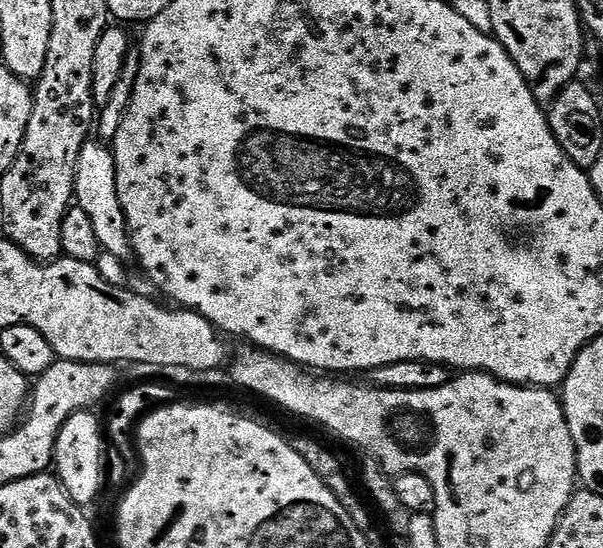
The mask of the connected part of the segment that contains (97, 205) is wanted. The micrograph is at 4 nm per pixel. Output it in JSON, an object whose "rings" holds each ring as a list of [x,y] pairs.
{"rings":[[[88,141],[81,149],[81,157],[77,157],[75,170],[74,202],[81,209],[85,209],[85,213],[89,213],[89,218],[93,220],[93,229],[97,233],[100,248],[113,253],[113,257],[130,260],[133,255],[131,234],[127,228],[127,218],[121,209],[121,201],[117,197],[115,152],[106,142]]]}

